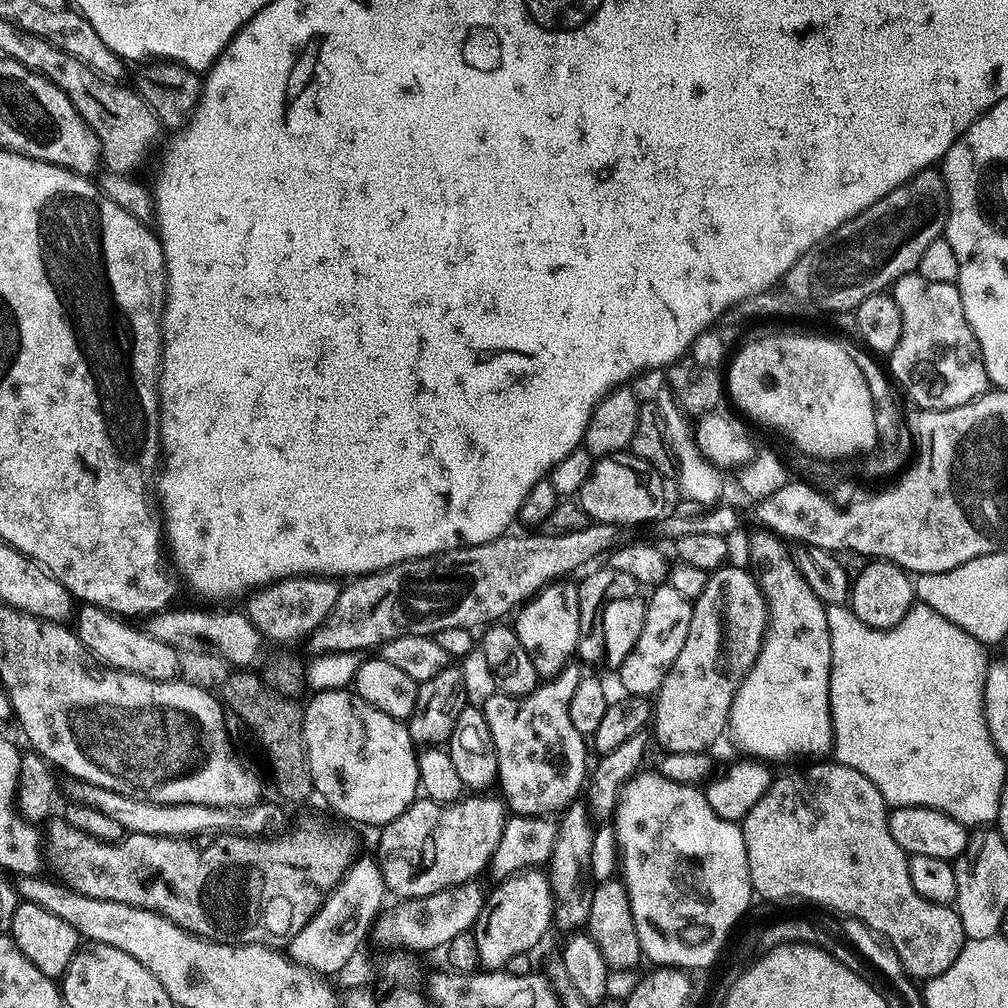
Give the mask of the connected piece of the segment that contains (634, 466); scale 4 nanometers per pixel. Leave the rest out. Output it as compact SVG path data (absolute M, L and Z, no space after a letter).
M617 454L614 456L601 456L595 461L590 470L590 478L582 482L578 493L580 509L588 515L589 521L598 524L614 524L633 526L632 524L648 524L659 521L665 515L664 509L665 481L644 460L631 454Z

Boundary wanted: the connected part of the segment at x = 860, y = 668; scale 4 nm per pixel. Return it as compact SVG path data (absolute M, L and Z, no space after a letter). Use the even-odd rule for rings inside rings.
M921 602L913 603L912 609L893 628L871 628L866 626L852 613L851 607L842 604L830 604L825 607L826 626L830 640L830 690L828 701L832 711L832 742L834 760L837 764L845 764L858 774L870 778L876 789L882 794L885 804L897 808L933 808L944 812L950 818L962 822L966 826L988 826L999 814L999 796L1002 794L1005 757L995 748L987 730L983 710L983 687L986 686L986 674L990 661L985 645L975 640L966 630L960 629L938 614L930 605Z

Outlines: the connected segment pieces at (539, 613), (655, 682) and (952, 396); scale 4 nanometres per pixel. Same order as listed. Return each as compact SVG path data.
M553 582L541 588L515 613L514 631L518 642L526 650L537 677L557 675L576 656L578 646L578 594L579 587L572 582Z
M667 582L651 589L652 597L647 597L646 622L642 626L642 635L630 654L626 654L626 662L618 670L620 684L628 696L655 697L668 669L672 667L674 658L678 658L678 650L686 642L686 634L690 634L690 618L693 601L682 598L678 590L674 590Z
M913 274L898 278L891 285L890 295L901 312L902 328L900 341L886 364L891 379L902 392L904 387L905 394L920 410L941 412L966 406L989 391L980 347L966 322L956 284L926 282L926 278Z

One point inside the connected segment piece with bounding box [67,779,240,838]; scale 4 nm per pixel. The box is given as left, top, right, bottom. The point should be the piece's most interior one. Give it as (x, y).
(137, 816)

